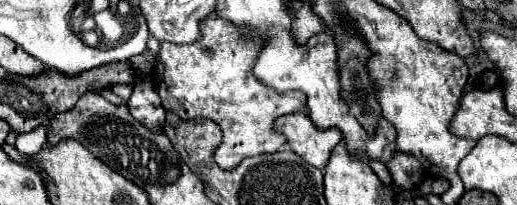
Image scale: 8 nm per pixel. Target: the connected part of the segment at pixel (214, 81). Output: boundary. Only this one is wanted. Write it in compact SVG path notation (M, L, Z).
M209 16L201 20L199 30L201 38L193 44L161 44L157 64L153 68L153 82L165 110L173 110L183 120L209 118L219 124L223 142L215 150L215 162L223 170L235 168L245 158L281 150L285 138L273 132L273 122L283 114L303 110L303 94L279 94L259 84L251 72L257 60L257 46L245 42L231 22L219 16Z

